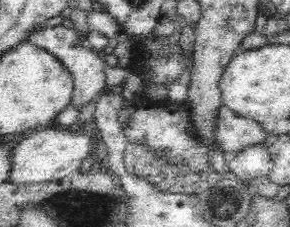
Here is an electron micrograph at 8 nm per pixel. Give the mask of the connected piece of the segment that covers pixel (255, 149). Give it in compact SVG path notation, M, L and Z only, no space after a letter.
M264 143L243 145L229 156L228 163L230 174L247 186L254 179L268 176L273 167Z

